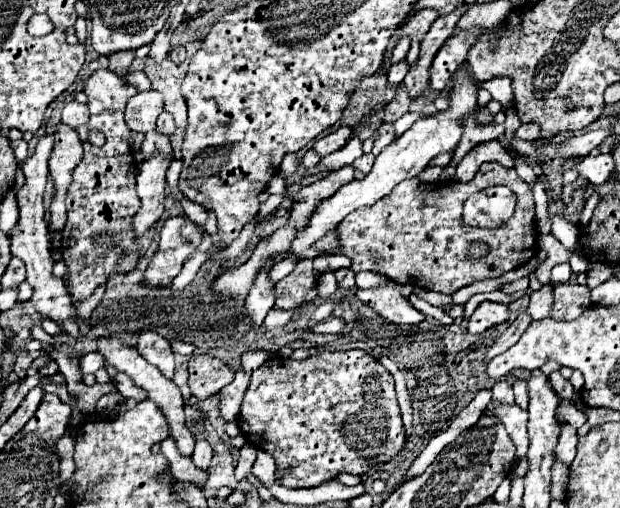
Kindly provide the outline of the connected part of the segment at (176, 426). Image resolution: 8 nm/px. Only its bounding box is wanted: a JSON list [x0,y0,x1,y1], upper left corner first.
[97,338,195,456]

